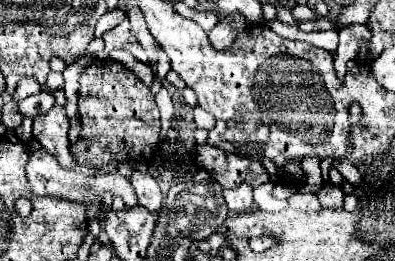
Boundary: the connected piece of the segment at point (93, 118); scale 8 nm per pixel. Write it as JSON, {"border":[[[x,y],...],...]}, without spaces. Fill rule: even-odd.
{"border":[[[113,61],[113,65],[89,65],[81,76],[78,91],[78,113],[81,119],[81,137],[87,139],[87,145],[97,143],[99,147],[113,147],[117,161],[121,159],[149,159],[159,141],[159,109],[155,105],[155,97],[149,87],[135,77],[127,67]]]}

